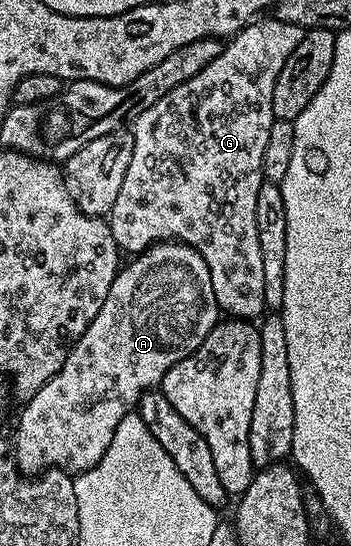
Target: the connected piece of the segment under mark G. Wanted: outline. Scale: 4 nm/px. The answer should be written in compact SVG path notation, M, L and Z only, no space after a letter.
M259 17L230 36L221 54L213 57L197 77L169 89L157 105L149 105L133 124L133 161L125 169L121 193L109 216L113 241L120 252L146 251L152 243L178 241L198 247L211 270L213 293L224 316L254 320L265 308L265 269L257 233L257 193L264 183L263 158L269 129L275 120L273 85L289 53L301 45L304 28L274 17Z

